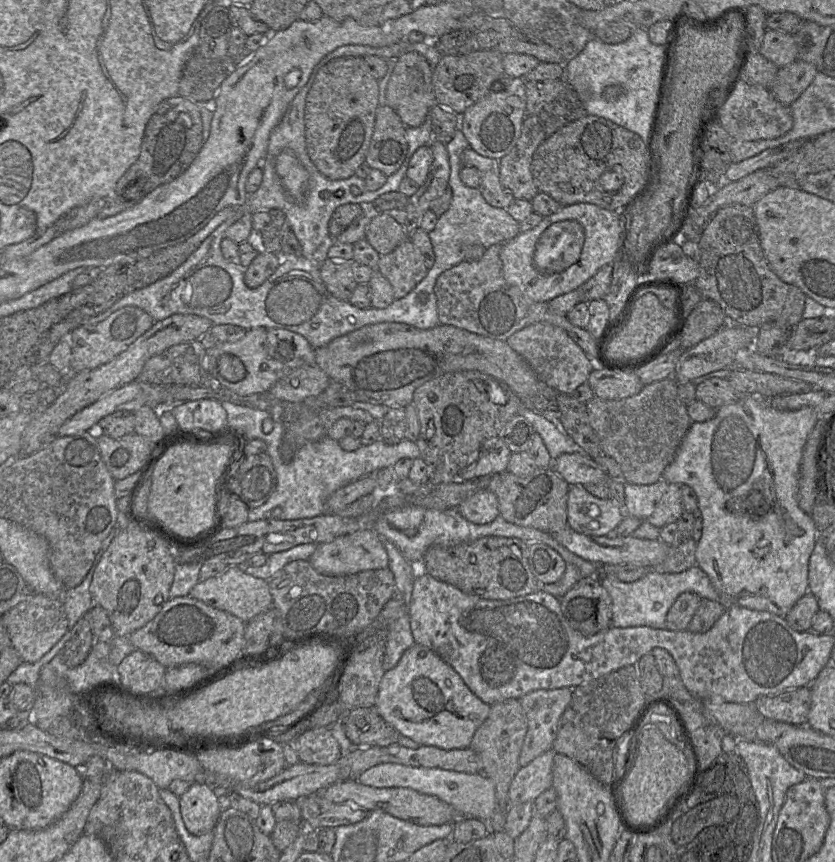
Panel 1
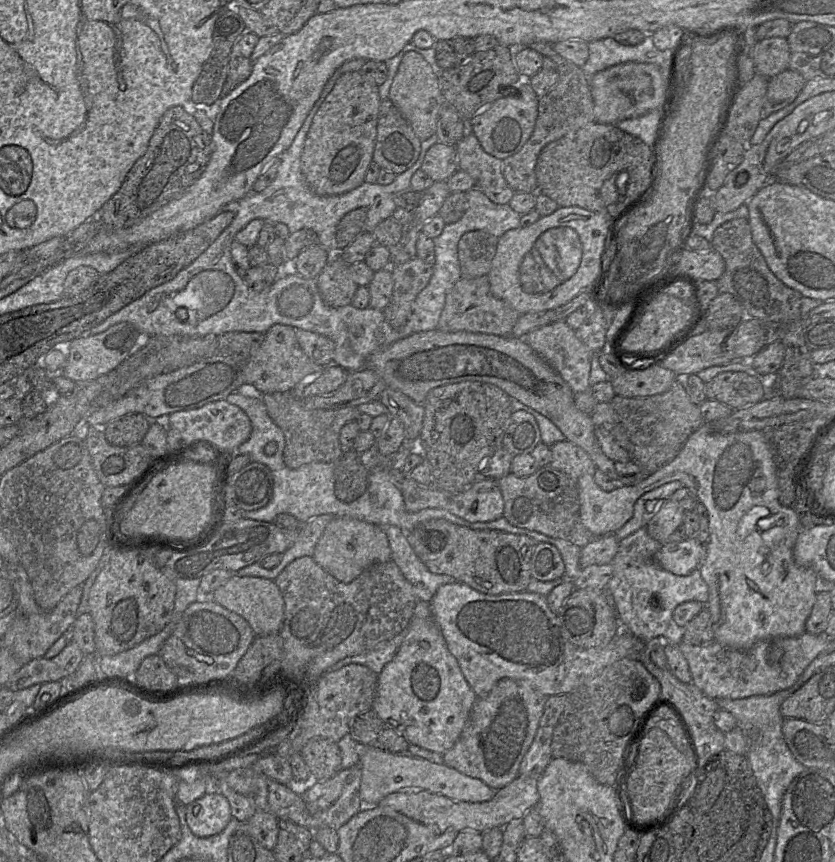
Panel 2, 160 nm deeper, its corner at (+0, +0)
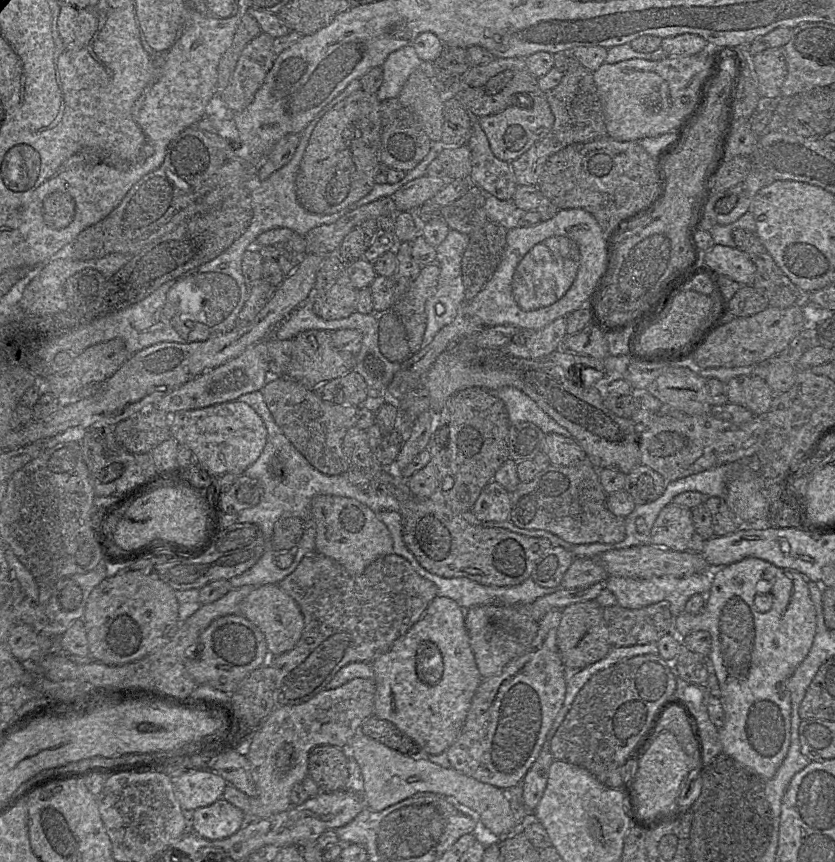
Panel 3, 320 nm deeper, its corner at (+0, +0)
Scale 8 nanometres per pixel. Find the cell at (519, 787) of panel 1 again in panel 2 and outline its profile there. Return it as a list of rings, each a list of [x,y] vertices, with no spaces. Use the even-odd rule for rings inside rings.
[[[518,775],[518,777],[511,781],[508,785],[495,791],[492,799],[485,802],[464,802],[459,800],[453,800],[441,794],[436,794],[427,790],[423,790],[419,792],[394,792],[384,797],[378,805],[390,807],[395,811],[409,817],[410,819],[424,825],[437,826],[441,830],[441,832],[444,832],[447,829],[452,829],[456,832],[461,830],[476,830],[479,832],[484,832],[493,827],[504,827],[513,819],[522,819],[527,811],[537,806],[538,800],[538,778]]]

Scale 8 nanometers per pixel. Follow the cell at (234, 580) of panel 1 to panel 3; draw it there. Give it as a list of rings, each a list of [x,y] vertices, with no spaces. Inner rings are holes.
[[[277,584],[255,587],[239,604],[239,612],[252,622],[264,635],[270,656],[278,656],[292,650],[299,642],[304,629],[304,617],[294,599]]]

